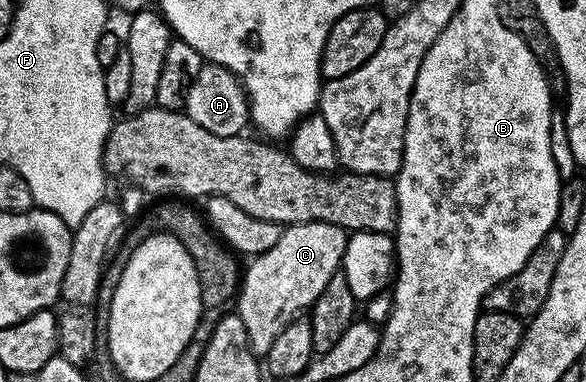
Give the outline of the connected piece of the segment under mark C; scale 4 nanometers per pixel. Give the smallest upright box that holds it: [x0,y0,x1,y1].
[235,223,347,357]

